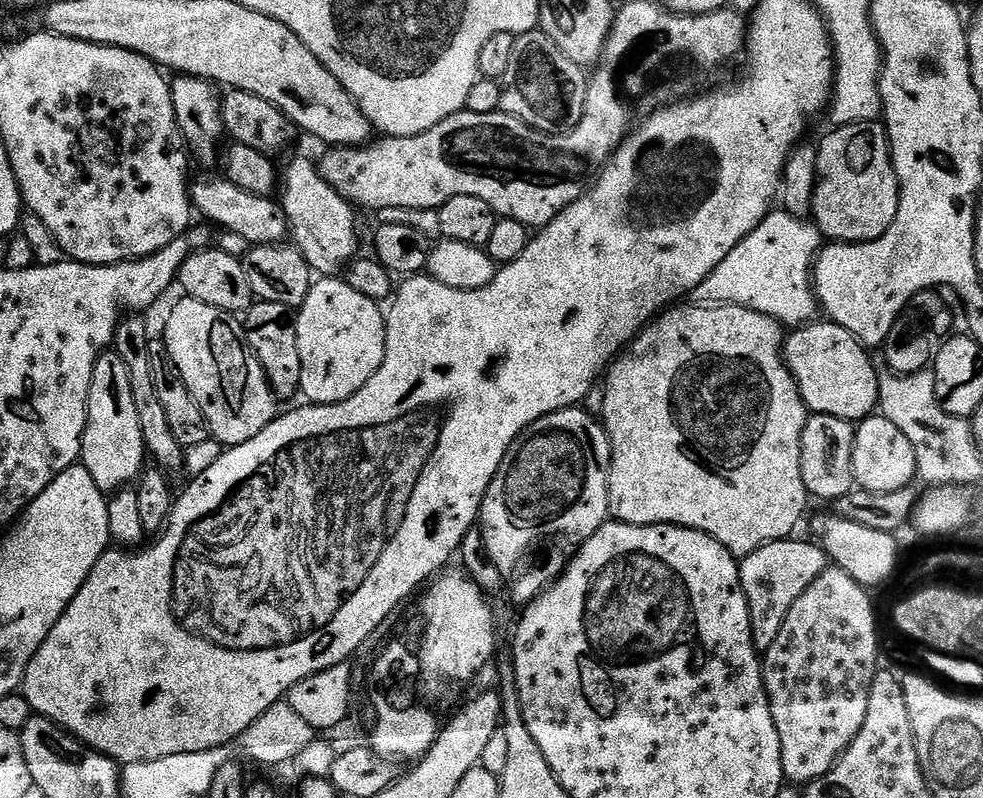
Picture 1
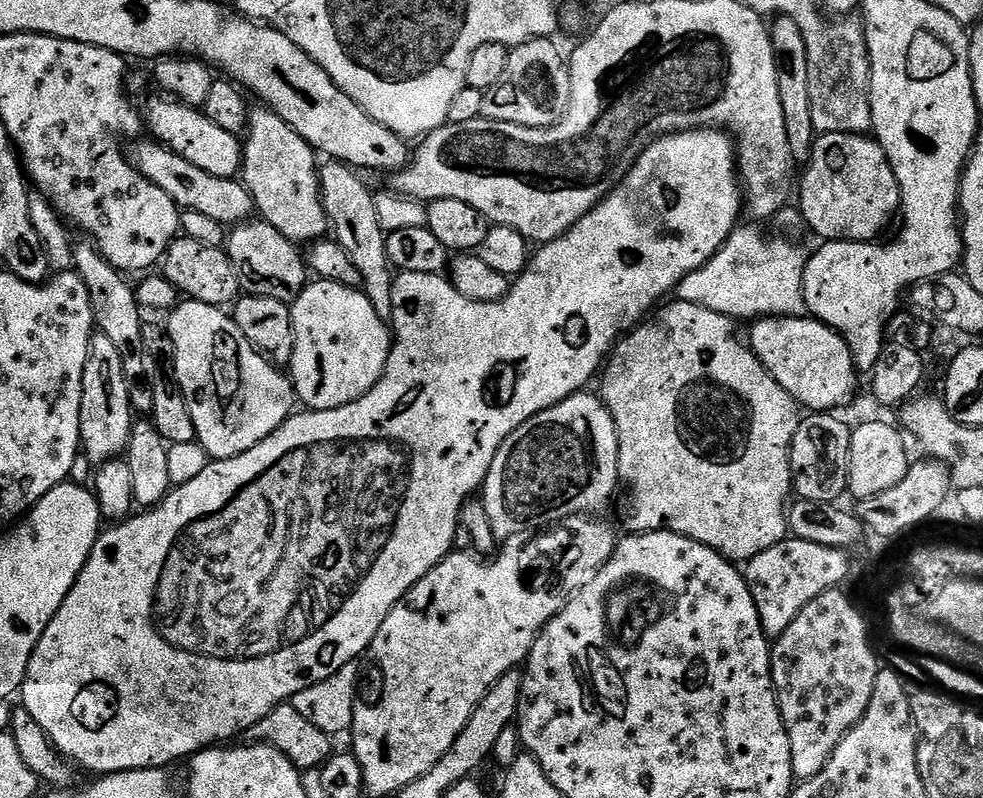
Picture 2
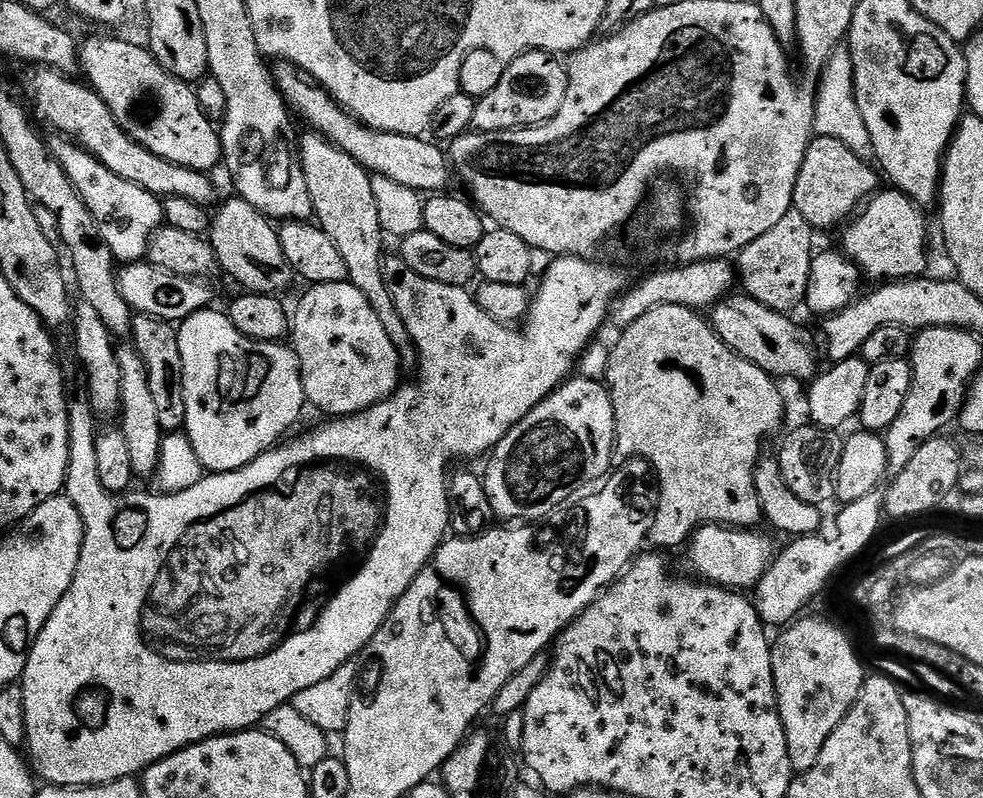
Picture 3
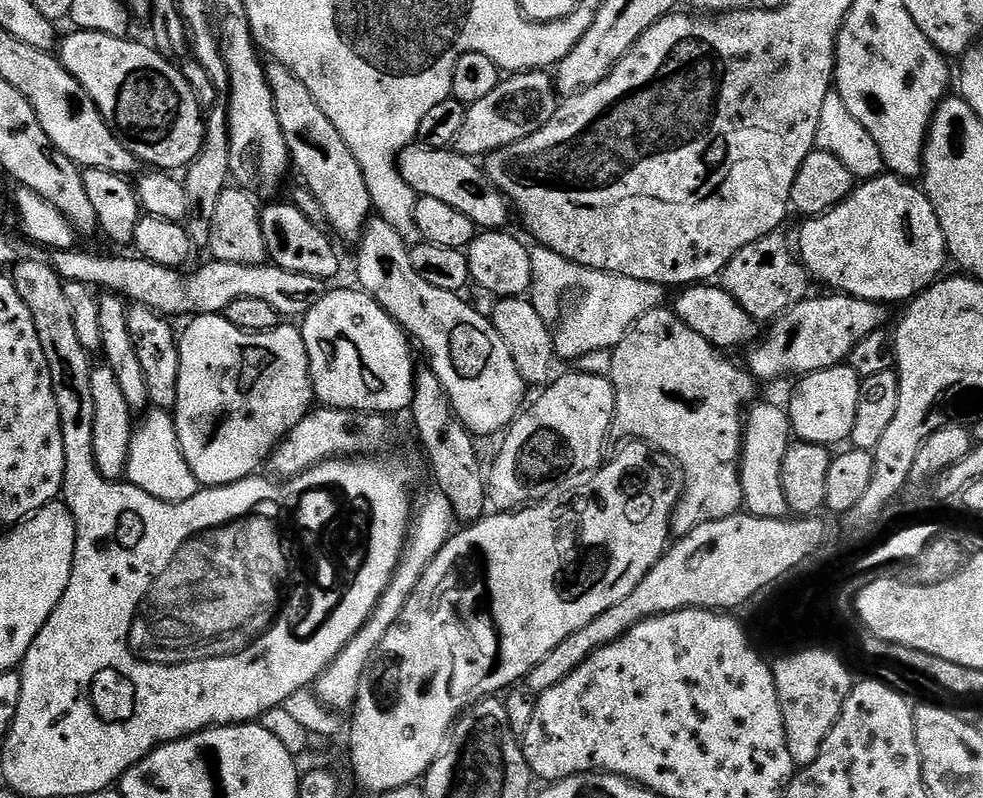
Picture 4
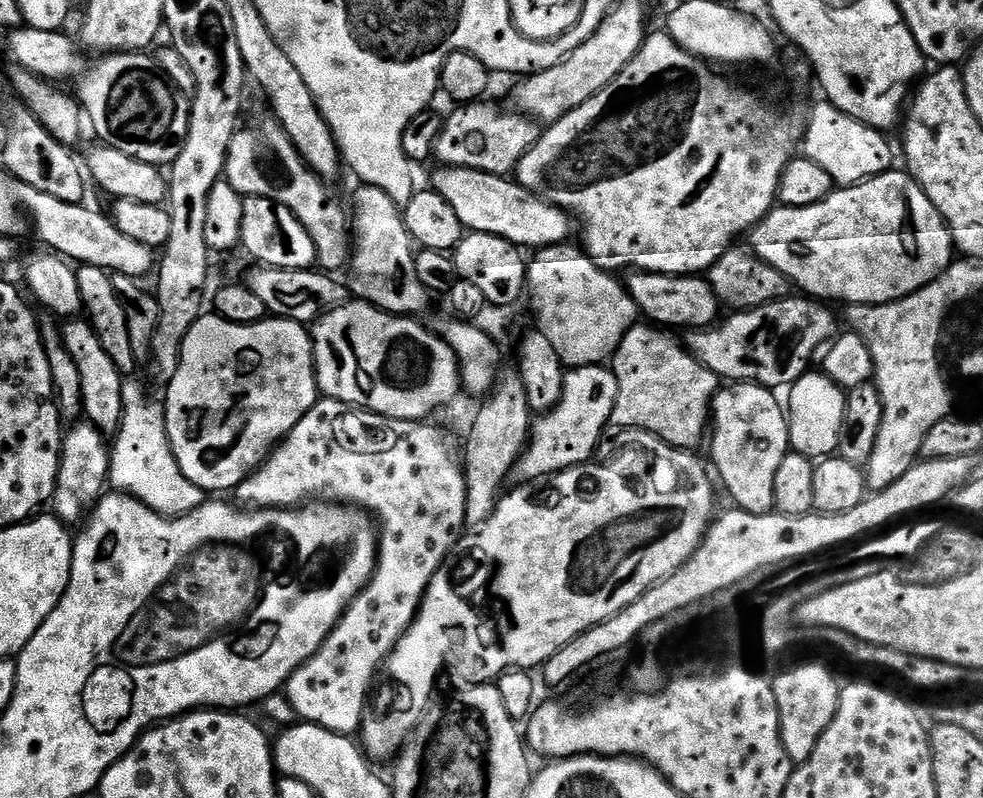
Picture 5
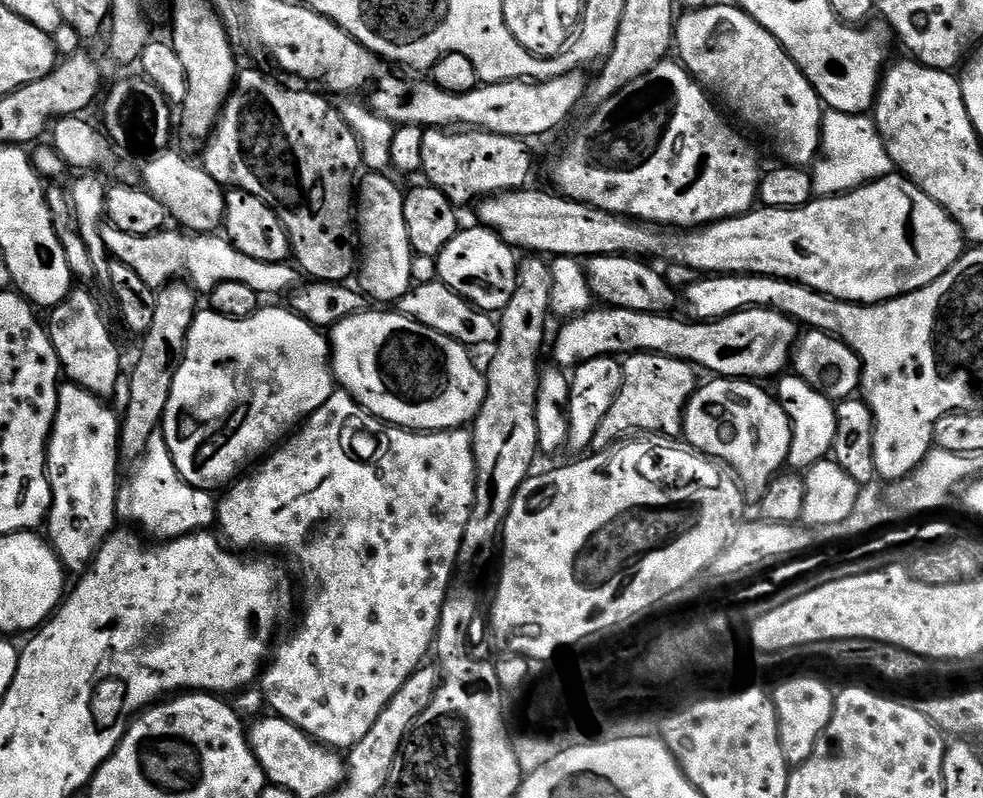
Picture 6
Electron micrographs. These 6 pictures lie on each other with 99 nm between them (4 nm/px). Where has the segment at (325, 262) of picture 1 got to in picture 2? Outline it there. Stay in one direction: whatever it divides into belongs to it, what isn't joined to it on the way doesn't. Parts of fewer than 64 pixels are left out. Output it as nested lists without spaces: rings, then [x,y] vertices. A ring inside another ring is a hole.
[[[264,106],[251,113],[246,132],[249,136],[243,141],[246,163],[242,183],[252,196],[259,219],[272,224],[278,234],[297,246],[325,239],[330,223],[320,195],[317,153],[278,113]]]

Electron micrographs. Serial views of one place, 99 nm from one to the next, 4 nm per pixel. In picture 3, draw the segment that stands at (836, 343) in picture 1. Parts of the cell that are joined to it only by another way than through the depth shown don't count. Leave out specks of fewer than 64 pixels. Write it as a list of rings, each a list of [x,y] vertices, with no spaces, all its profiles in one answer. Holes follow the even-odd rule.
[[[734,295],[724,296],[711,309],[710,323],[718,338],[722,338],[722,342],[730,346],[730,350],[754,362],[754,366],[773,378],[789,376],[792,380],[811,381],[818,372],[816,348],[812,345],[811,338],[791,320],[793,317],[775,312],[770,306],[763,305],[748,295]]]

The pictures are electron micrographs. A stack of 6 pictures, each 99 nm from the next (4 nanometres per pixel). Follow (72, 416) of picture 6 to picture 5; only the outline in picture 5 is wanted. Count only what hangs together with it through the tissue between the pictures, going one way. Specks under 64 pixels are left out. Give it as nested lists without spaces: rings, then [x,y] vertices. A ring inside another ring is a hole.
[[[77,422],[67,429],[60,450],[60,473],[56,479],[54,497],[55,515],[63,520],[65,525],[79,525],[96,507],[101,496],[105,495],[109,459],[109,445],[95,426],[87,422]]]

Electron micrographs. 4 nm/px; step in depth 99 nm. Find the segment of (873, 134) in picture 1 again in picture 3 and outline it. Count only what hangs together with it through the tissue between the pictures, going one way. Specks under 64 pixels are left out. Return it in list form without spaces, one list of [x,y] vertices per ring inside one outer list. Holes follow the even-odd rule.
[[[816,136],[806,150],[806,158],[794,186],[793,209],[802,214],[815,230],[843,225],[877,191],[878,172],[868,163],[865,157],[854,154],[848,146],[842,146],[838,138]]]

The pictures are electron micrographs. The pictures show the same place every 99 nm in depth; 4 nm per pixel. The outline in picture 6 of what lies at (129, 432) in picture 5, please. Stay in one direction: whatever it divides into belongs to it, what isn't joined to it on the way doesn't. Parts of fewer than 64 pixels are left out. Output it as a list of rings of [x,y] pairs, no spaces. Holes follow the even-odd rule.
[[[163,431],[150,434],[133,468],[136,469],[129,474],[128,481],[125,484],[123,481],[116,490],[116,515],[123,523],[124,520],[128,523],[125,525],[140,524],[139,531],[145,537],[153,536],[153,541],[167,542],[211,529],[216,524],[217,497],[209,489],[195,488],[186,482],[186,478],[182,478],[182,474],[178,474],[178,466],[174,466]]]

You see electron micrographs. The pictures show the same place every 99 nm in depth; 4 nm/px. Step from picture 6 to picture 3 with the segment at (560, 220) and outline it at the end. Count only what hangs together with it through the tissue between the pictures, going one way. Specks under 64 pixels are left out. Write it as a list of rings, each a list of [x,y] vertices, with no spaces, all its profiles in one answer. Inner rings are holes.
[[[287,62],[277,65],[274,68],[276,87],[280,89],[280,95],[284,97],[289,109],[297,117],[300,115],[311,131],[320,133],[331,144],[350,154],[354,162],[361,164],[369,174],[385,176],[396,183],[393,185],[421,194],[443,193],[447,189],[444,187],[454,180],[454,169],[439,143],[418,136],[378,132],[375,128],[360,123],[351,112],[341,108],[313,76],[306,74],[298,66]],[[877,191],[863,205],[859,215],[843,229],[845,232],[842,251],[867,279],[869,276],[876,280],[872,282],[923,277],[928,268],[928,224],[920,213],[923,212],[921,205],[902,192],[887,191]]]

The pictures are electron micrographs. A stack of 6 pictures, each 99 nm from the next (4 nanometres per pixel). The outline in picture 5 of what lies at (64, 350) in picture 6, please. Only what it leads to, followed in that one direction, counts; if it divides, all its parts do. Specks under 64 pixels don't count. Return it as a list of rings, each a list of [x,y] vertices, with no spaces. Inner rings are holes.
[[[72,318],[63,325],[64,348],[74,358],[78,366],[78,374],[82,378],[82,409],[87,423],[92,424],[105,437],[115,437],[120,429],[124,407],[122,406],[122,386],[124,380],[120,371],[110,362],[110,354],[102,350],[102,342],[98,342],[98,334],[94,334],[92,325],[84,318]]]

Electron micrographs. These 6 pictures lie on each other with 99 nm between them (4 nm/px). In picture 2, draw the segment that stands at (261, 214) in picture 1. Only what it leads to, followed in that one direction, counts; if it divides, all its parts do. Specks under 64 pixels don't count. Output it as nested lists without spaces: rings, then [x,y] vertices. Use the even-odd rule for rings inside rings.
[[[149,141],[134,155],[135,166],[147,180],[154,182],[160,190],[166,190],[166,194],[170,194],[170,198],[180,209],[207,214],[209,218],[214,218],[214,222],[225,226],[235,226],[253,219],[252,196],[239,179],[214,178],[214,174],[198,170],[198,166],[186,162],[186,158],[182,158],[177,152],[171,152],[163,144]]]

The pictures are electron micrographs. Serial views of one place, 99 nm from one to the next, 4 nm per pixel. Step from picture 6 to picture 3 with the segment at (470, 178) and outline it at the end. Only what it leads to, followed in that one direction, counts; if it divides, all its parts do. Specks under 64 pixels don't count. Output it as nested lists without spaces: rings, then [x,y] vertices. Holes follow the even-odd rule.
[[[523,52],[521,56],[515,57],[505,67],[502,82],[498,82],[498,86],[494,86],[494,90],[490,90],[490,94],[477,100],[472,128],[477,132],[510,132],[514,128],[531,128],[553,120],[566,98],[568,89],[568,69],[561,61],[559,64],[556,60],[559,59],[550,52]]]

